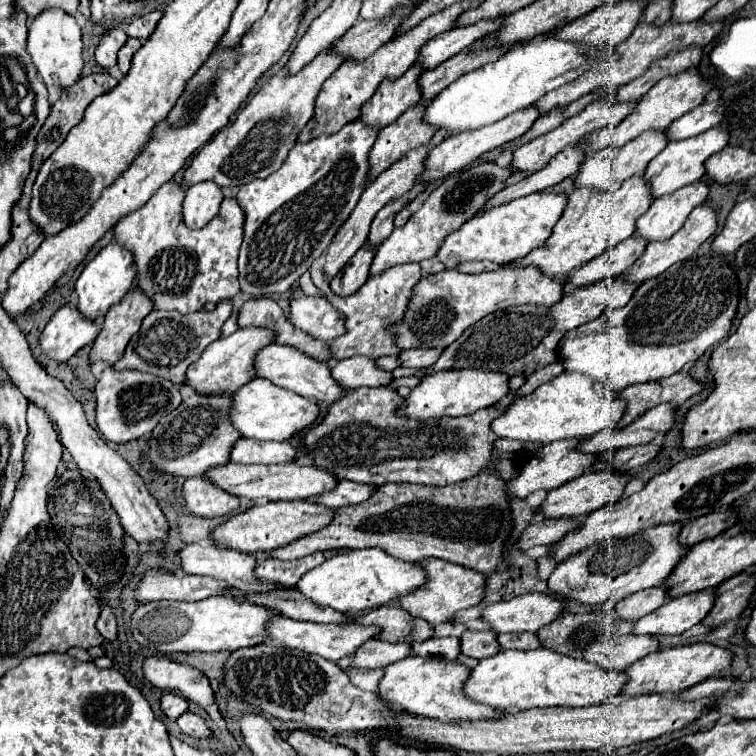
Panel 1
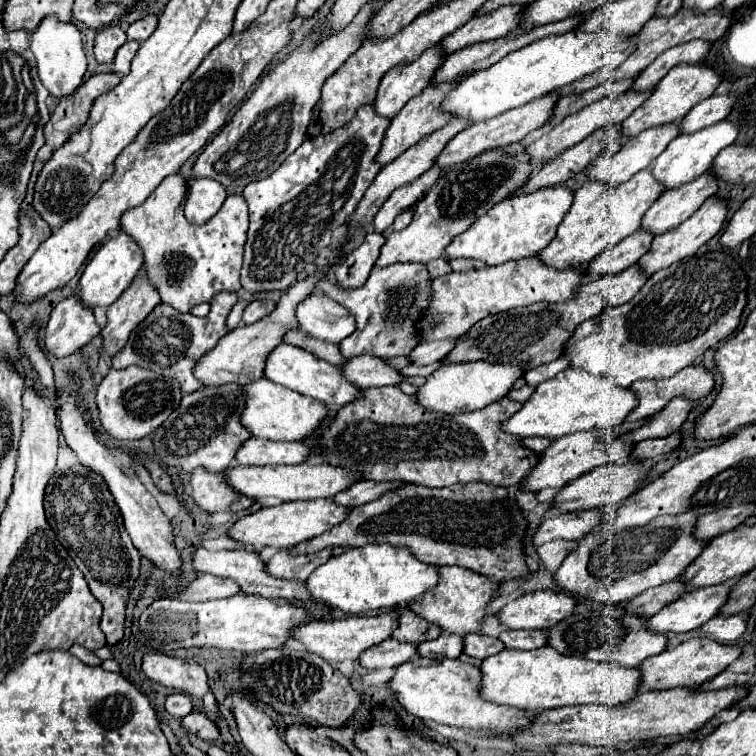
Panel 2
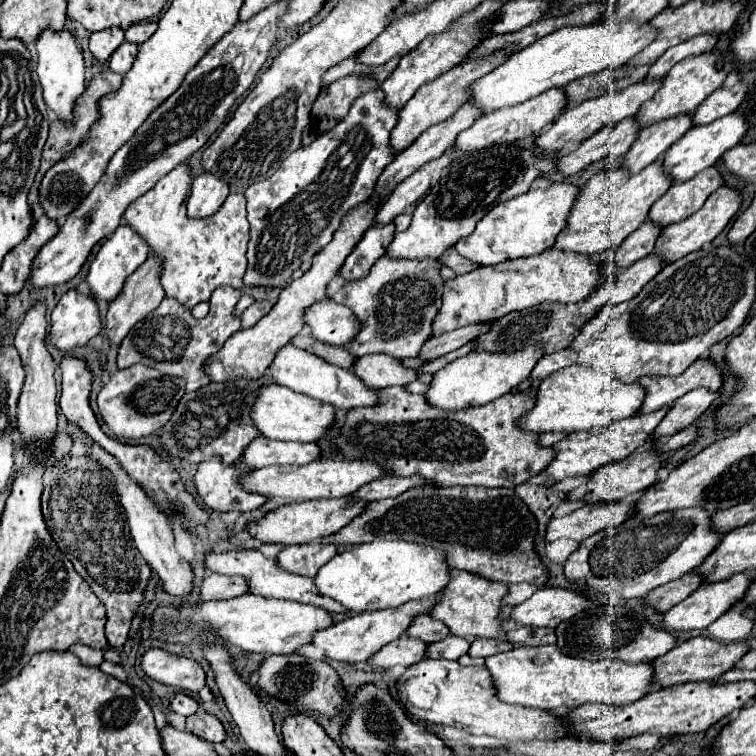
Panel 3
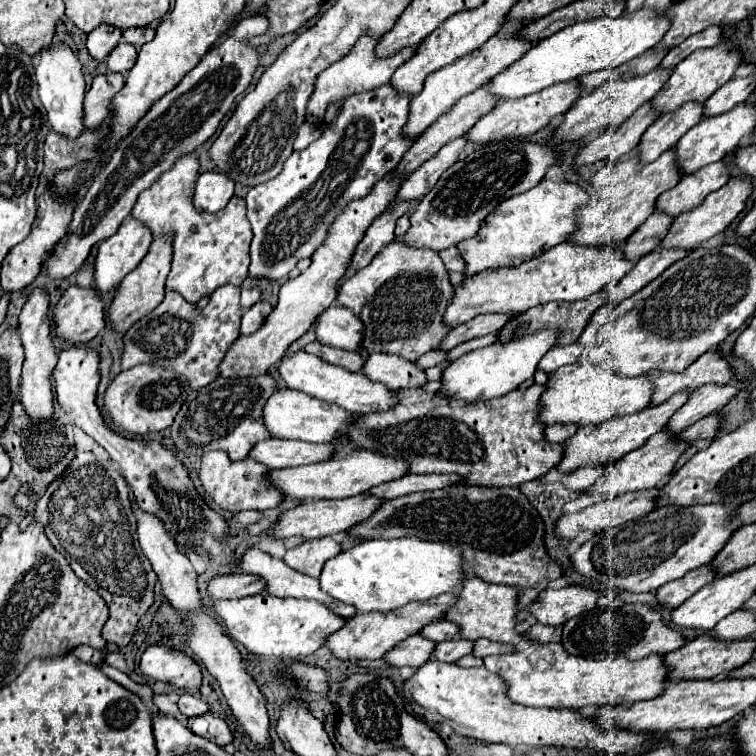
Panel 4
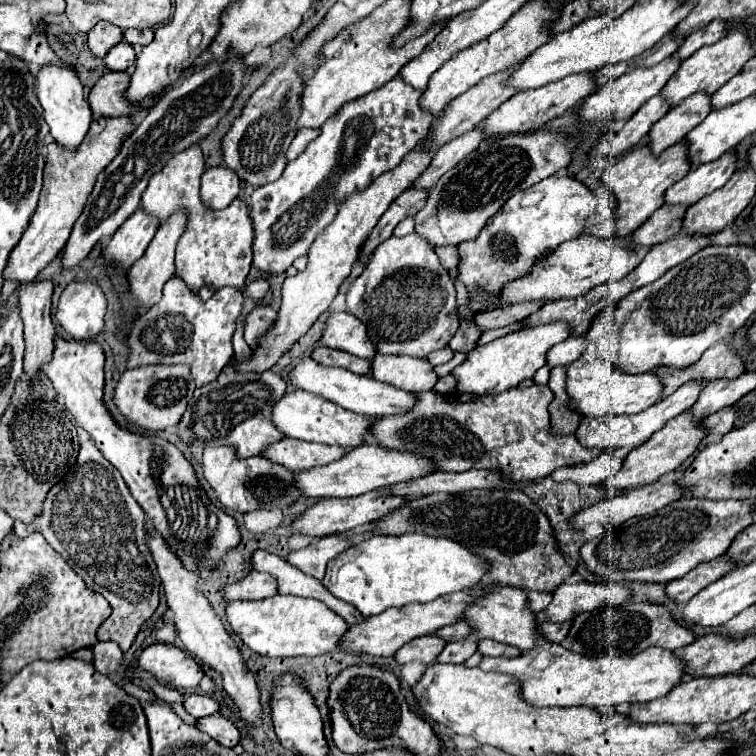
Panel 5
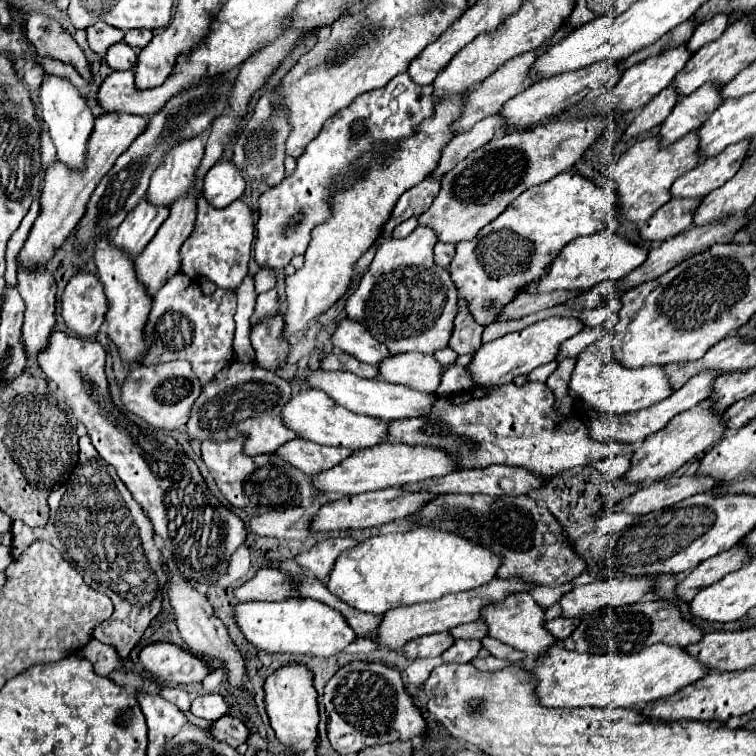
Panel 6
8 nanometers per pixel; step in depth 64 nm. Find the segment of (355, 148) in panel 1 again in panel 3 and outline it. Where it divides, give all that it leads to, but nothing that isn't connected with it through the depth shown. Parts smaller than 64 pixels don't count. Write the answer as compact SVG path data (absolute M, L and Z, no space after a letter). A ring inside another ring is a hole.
M378 90L368 92L330 132L292 152L270 178L248 186L250 242L244 286L284 288L292 280L292 272L332 240L342 218L368 200L382 168L394 160L388 152L388 132L394 128L396 116L398 112L380 108Z

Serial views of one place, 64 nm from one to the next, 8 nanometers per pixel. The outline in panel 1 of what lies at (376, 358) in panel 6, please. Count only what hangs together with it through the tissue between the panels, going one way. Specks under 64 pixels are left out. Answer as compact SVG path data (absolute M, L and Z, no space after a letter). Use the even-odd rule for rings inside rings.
M294 296L288 306L288 320L294 328L322 342L344 334L344 316L324 296Z

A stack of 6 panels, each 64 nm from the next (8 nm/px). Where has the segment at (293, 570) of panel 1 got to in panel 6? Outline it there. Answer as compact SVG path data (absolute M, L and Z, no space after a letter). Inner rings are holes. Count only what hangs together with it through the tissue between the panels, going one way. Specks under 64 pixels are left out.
M328 538L324 542L314 544L310 550L300 552L298 556L294 556L294 560L302 570L308 570L310 574L314 574L314 578L318 578L322 582L322 580L326 580L338 554L356 544L358 542L354 538Z

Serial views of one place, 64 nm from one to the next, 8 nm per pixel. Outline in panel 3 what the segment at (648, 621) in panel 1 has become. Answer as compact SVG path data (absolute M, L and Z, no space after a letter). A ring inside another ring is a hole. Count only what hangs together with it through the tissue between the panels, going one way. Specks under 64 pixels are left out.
M736 574L722 582L702 584L686 600L678 602L674 608L670 608L668 612L662 614L662 628L666 632L686 632L686 630L694 630L694 628L706 628L708 624L712 624L716 618L720 618L730 606L734 606L742 598L750 580L752 580L750 574Z

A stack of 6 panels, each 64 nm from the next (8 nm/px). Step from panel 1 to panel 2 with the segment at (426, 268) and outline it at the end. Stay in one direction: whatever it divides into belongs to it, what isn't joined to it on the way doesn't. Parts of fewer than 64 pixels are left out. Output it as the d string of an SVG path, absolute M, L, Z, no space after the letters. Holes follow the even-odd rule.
M442 257L429 261L426 266L432 278L443 276L444 274L452 272L448 261L443 259Z

